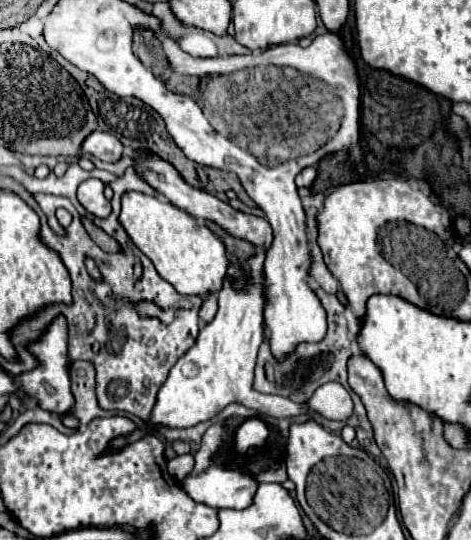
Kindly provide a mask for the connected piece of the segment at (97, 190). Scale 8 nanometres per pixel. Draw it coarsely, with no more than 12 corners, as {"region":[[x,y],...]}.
{"region":[[88,178],[78,186],[78,202],[98,218],[112,212],[104,184]]}

